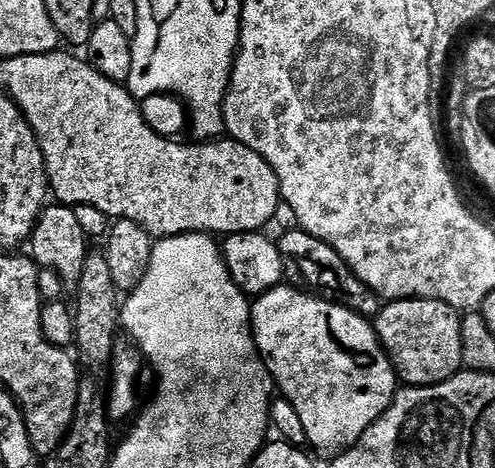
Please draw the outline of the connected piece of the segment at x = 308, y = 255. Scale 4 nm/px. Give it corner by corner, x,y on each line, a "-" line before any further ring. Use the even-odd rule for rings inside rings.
304,230
296,231
283,233
281,240
279,239
279,247
282,257
292,267
293,264
297,267
298,274
310,284
308,287
324,294
333,303
343,306
355,314
366,318
376,317
379,311
379,297
377,293
370,290
357,277
357,273
349,267
349,263
341,257
341,254
335,251
327,242
312,236
310,232

